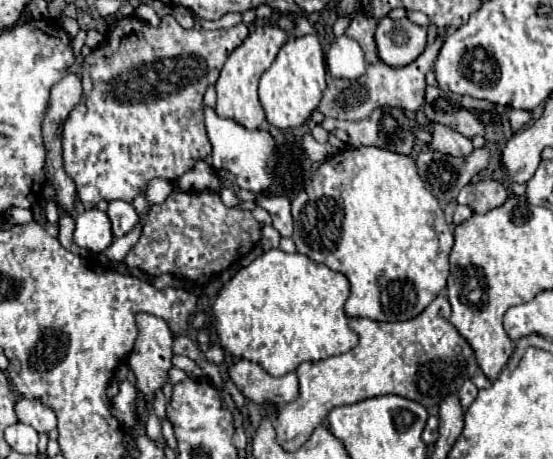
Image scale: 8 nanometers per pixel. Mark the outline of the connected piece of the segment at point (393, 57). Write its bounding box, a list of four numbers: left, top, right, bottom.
[375,16,425,68]

